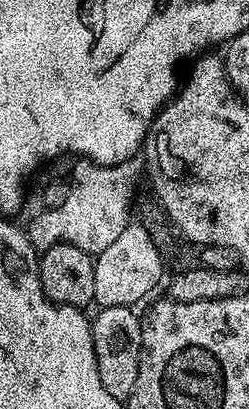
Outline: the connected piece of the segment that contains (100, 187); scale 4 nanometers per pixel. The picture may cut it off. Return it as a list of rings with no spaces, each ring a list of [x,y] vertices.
[[[140,156],[128,157],[118,165],[96,165],[88,159],[78,160],[73,166],[72,176],[68,178],[67,200],[54,209],[42,208],[41,214],[27,225],[31,243],[38,251],[50,249],[59,243],[71,243],[79,247],[79,251],[87,251],[90,255],[102,253],[107,247],[111,247],[111,243],[115,243],[115,239],[119,239],[119,235],[123,235],[123,231],[131,224],[129,204],[133,201],[133,188],[140,177],[142,180],[143,161]]]

